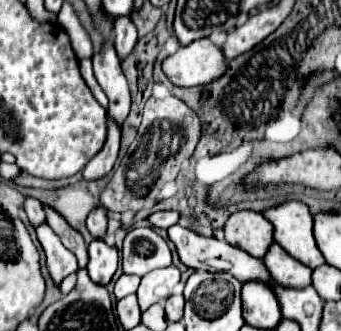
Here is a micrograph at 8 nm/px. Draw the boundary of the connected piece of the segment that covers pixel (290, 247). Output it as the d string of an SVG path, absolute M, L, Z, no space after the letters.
M289 200L271 206L263 216L273 224L273 240L279 242L293 258L309 268L317 268L325 262L313 238L313 216L309 206L299 200Z

